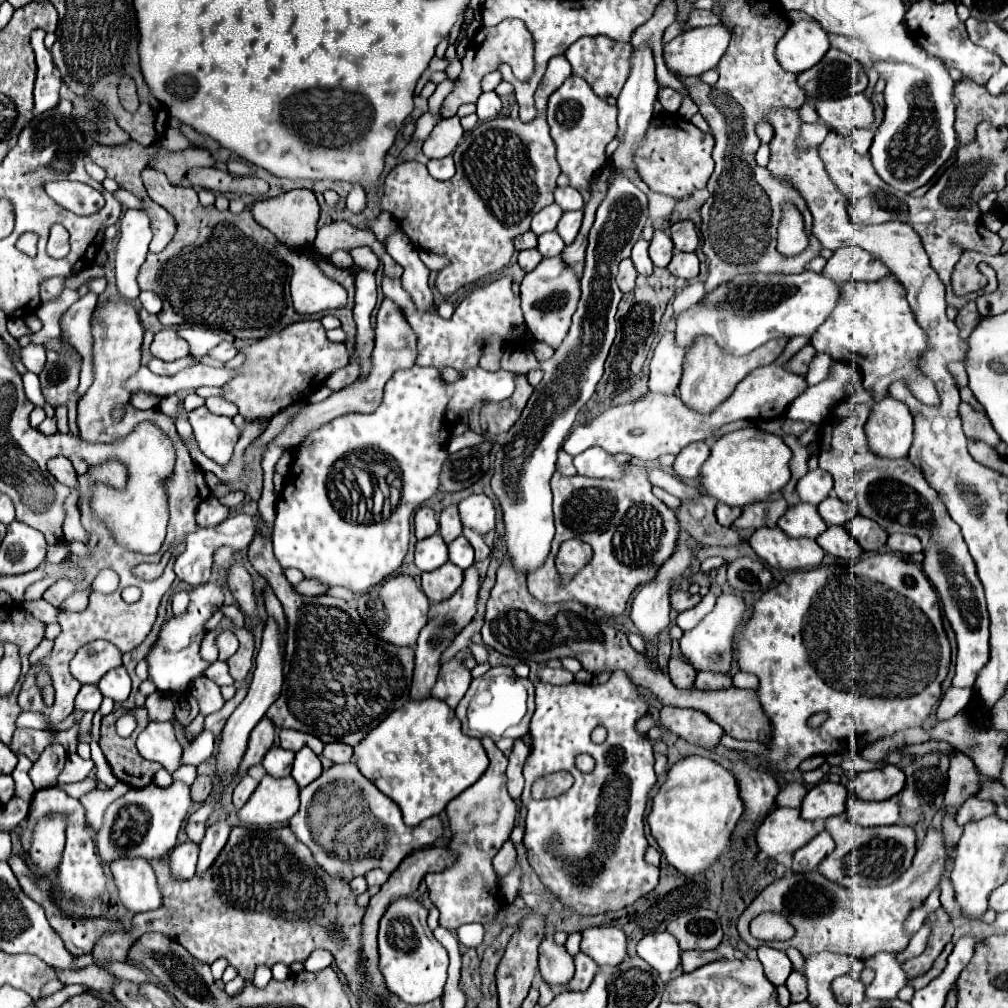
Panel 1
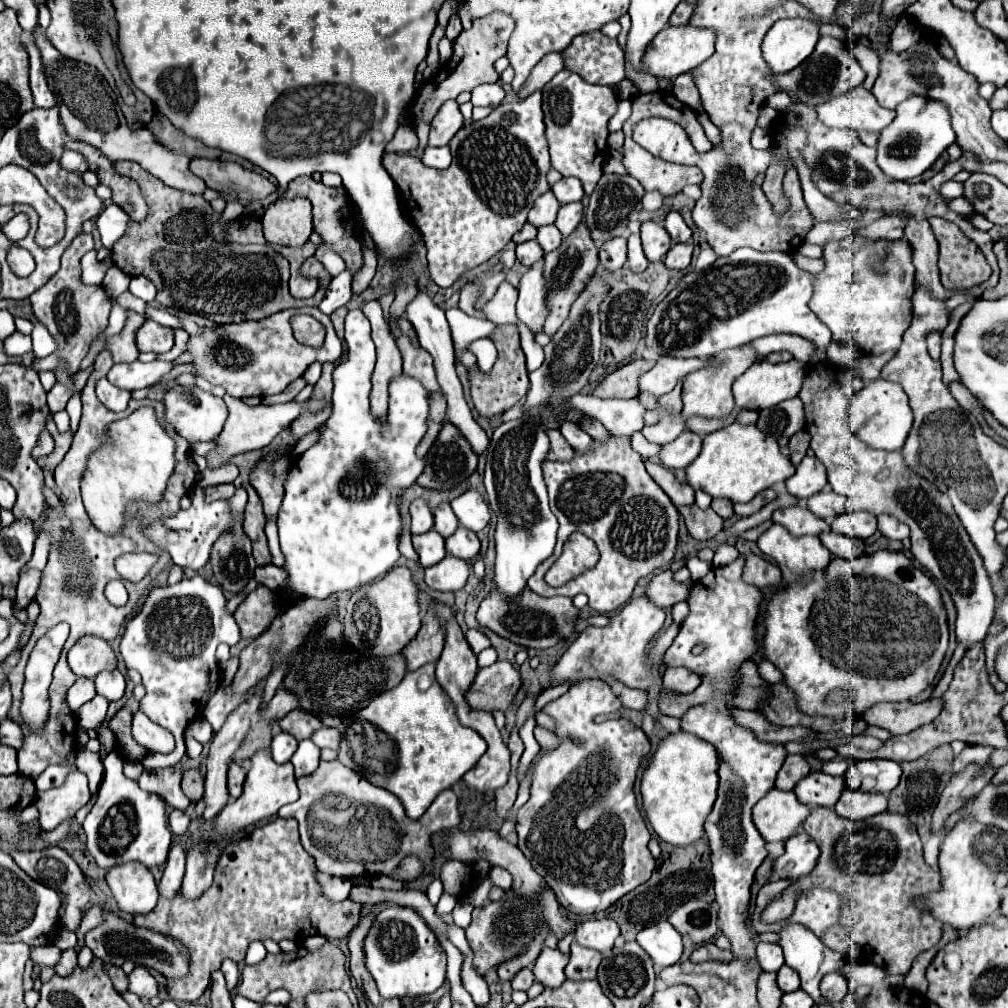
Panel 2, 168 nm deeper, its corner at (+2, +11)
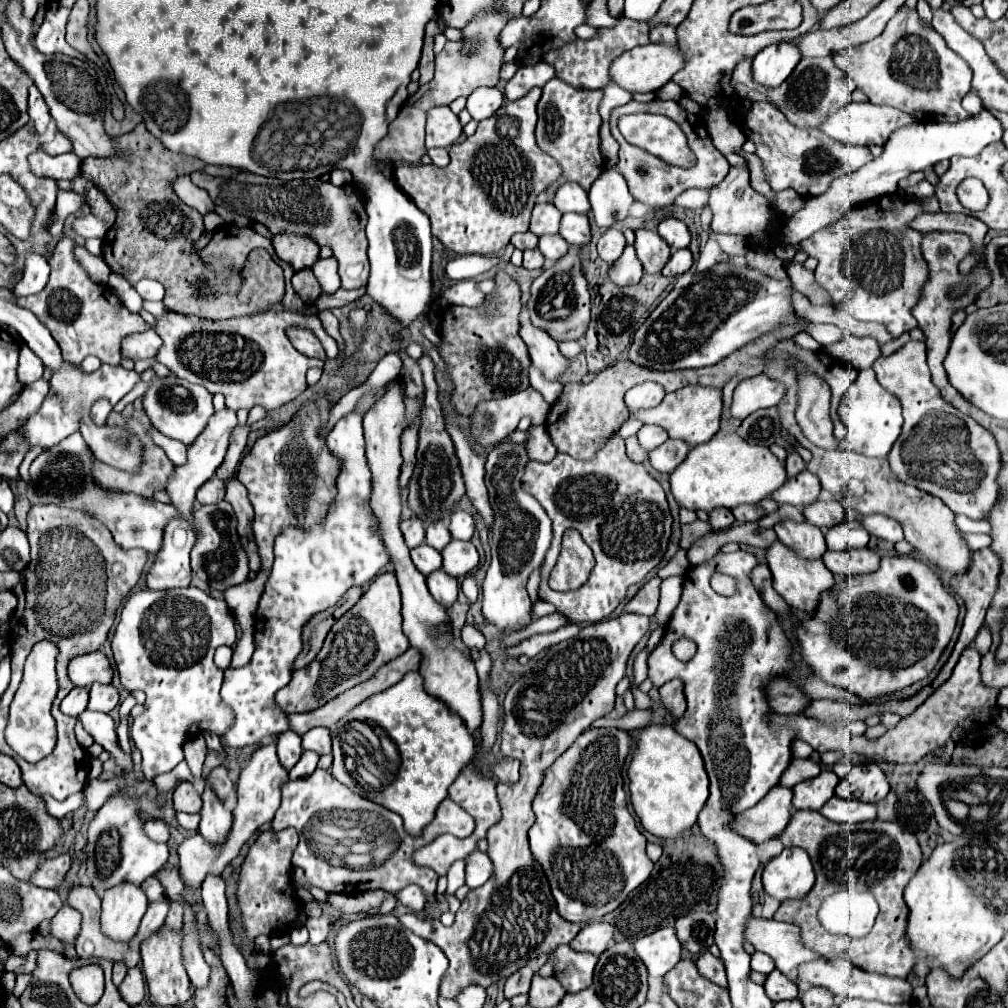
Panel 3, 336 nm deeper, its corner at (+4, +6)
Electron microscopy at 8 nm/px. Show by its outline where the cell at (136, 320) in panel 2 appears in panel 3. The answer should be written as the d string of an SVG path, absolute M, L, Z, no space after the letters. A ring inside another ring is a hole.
M60 239L48 261L52 267L48 285L36 295L20 297L16 303L20 307L28 307L50 329L68 363L80 365L84 357L96 355L102 363L120 365L122 339L126 335L146 331L150 325L140 315L130 313L110 287L90 281L86 269L74 257L74 247L76 243L72 239Z

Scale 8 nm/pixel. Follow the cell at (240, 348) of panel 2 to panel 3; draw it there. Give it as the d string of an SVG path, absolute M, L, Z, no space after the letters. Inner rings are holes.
M272 309L252 317L208 321L168 311L164 319L158 319L156 325L156 333L164 341L160 353L156 355L156 361L166 365L180 379L198 383L206 387L210 393L222 393L226 397L226 405L234 411L252 409L254 405L262 405L268 411L272 411L296 399L302 391L308 389L304 377L310 367L324 365L320 359L304 357L292 347L284 333L288 325L308 327L310 331L314 331L328 359L334 359L338 355L336 341L324 331L318 315L302 315Z

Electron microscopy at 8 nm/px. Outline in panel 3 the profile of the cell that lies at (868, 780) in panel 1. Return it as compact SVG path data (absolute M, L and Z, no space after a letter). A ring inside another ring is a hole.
M876 763L852 765L850 773L838 783L836 795L844 799L858 799L868 803L882 801L890 791L888 777Z

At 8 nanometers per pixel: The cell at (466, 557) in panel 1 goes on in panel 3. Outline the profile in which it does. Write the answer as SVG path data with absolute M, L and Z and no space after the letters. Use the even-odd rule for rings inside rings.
M452 539L444 549L442 549L442 557L444 557L444 563L442 563L442 569L456 577L456 579L462 579L466 577L468 573L472 573L478 565L478 551L476 547L470 543L470 541L458 541L458 539Z

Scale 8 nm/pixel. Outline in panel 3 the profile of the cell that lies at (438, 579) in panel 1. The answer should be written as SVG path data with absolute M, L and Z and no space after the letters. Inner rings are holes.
M444 569L432 571L432 573L426 577L426 583L428 583L428 589L430 589L432 597L434 597L440 605L450 607L450 605L456 601L456 597L458 597L458 581L456 581L456 577L448 575Z

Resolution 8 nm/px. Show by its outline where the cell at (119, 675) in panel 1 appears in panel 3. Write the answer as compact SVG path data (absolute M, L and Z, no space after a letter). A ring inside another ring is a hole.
M94 683L90 687L90 703L88 703L90 711L110 713L116 705L118 705L118 689L112 683L110 685Z

